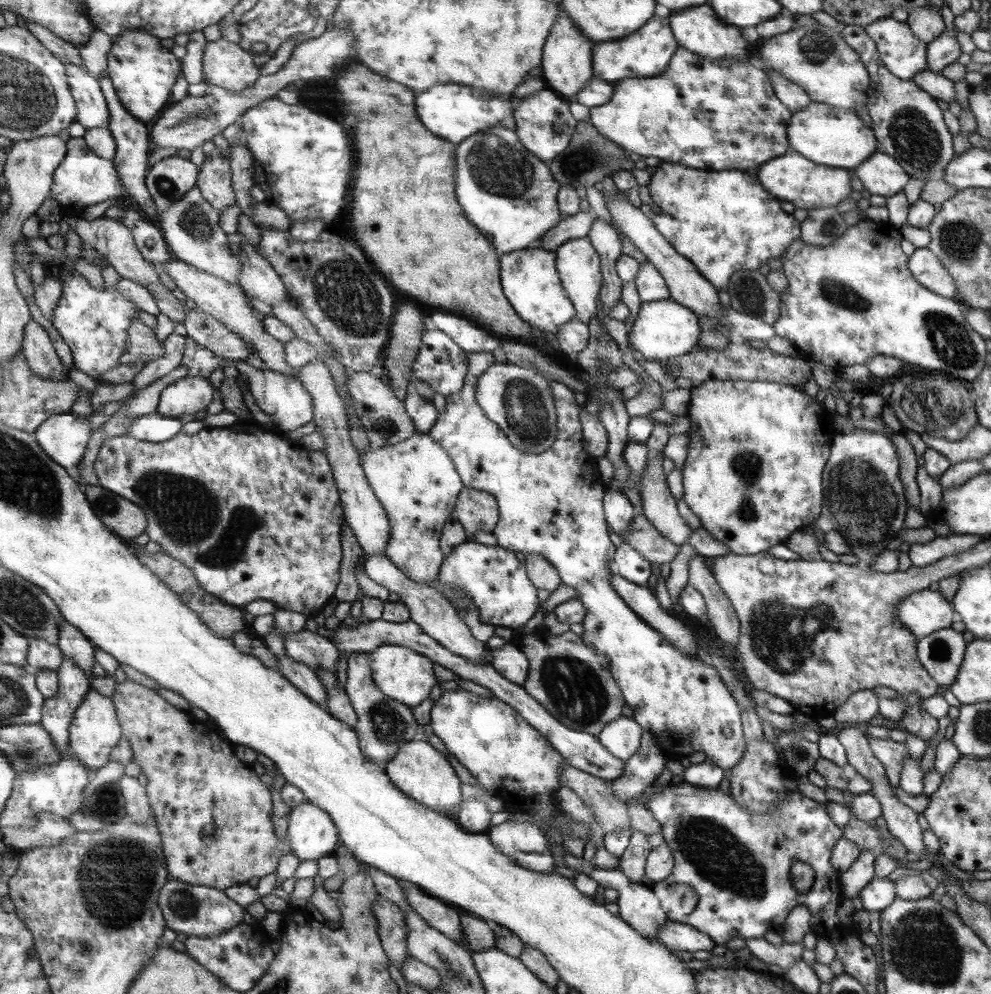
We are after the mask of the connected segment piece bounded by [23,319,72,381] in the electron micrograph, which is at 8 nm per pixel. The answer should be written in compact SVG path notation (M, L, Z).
M32 319L31 324L28 324L23 351L30 366L33 366L40 376L52 380L72 381L70 373L64 370L64 363L56 352L48 328L44 328L40 322Z

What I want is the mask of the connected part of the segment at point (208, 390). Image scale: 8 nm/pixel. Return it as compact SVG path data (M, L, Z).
M186 375L162 389L157 413L177 419L184 414L197 414L206 410L215 392L214 385L206 377Z

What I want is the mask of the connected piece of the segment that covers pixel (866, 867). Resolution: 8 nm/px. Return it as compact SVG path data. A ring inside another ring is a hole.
M861 849L858 858L843 872L843 893L845 898L852 899L859 896L862 887L865 887L875 876L875 860L877 855L872 849Z

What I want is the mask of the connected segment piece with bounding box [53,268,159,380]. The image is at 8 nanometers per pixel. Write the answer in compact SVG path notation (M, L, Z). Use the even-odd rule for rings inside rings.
M62 268L60 282L63 282L63 294L55 308L53 325L72 348L74 367L102 380L106 372L116 370L123 364L120 358L126 351L128 328L132 325L133 318L138 315L136 310L154 314L156 317L159 315L154 294L140 286L140 283L122 276L115 287L108 286L98 290L82 273L68 272Z

